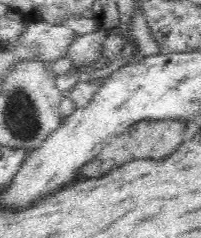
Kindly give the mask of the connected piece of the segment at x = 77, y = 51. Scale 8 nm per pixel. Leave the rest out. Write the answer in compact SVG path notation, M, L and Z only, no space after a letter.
M98 29L78 35L67 48L66 57L74 66L93 66L100 59L100 50L108 35L108 32Z

